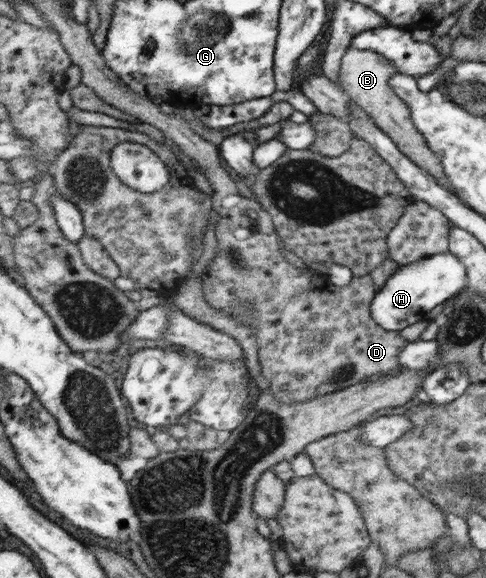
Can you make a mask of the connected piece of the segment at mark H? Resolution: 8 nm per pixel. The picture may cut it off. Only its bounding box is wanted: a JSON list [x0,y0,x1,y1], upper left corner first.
[371,251,468,332]

